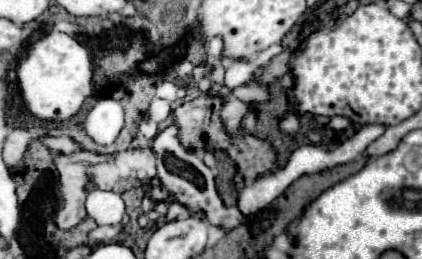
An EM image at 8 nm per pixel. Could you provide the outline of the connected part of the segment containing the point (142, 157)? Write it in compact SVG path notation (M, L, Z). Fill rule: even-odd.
M150 146L130 148L124 152L116 152L116 154L96 154L96 152L88 152L88 150L78 150L68 156L56 154L54 162L56 162L58 174L60 174L60 194L64 196L64 204L68 208L68 220L64 222L64 224L68 224L68 228L62 228L62 230L70 230L88 218L84 200L86 200L86 186L90 182L98 190L122 192L122 190L130 190L136 186L148 186L152 182L152 178L156 176L156 154L152 152Z

